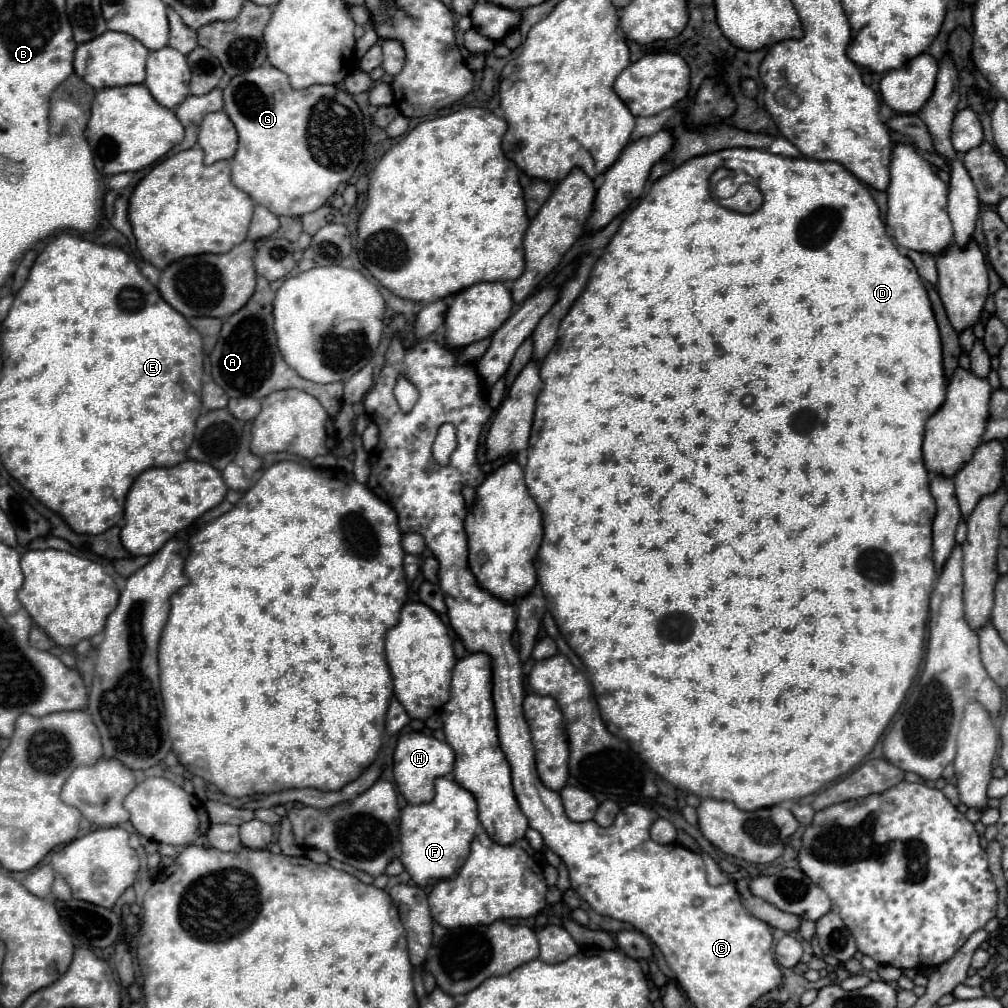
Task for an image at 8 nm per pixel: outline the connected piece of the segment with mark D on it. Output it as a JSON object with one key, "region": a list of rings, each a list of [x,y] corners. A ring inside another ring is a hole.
{"region":[[[724,149],[724,151],[716,151],[716,153],[710,153],[710,155],[700,155],[700,157],[694,157],[694,159],[690,159],[690,161],[686,161],[686,163],[682,163],[682,165],[680,165],[680,167],[676,167],[676,169],[672,169],[672,171],[670,171],[670,173],[666,173],[666,175],[664,175],[664,177],[660,177],[660,179],[658,179],[658,181],[654,181],[654,183],[652,183],[652,187],[650,187],[650,191],[648,191],[648,193],[646,193],[646,195],[644,195],[644,197],[642,197],[642,201],[640,201],[640,203],[638,203],[638,205],[636,205],[636,207],[634,207],[634,209],[630,209],[630,211],[628,211],[628,215],[626,215],[626,217],[624,217],[624,221],[622,221],[622,225],[620,225],[620,229],[618,229],[618,231],[616,231],[616,235],[614,235],[614,237],[612,237],[612,239],[610,239],[610,243],[608,243],[608,245],[606,245],[606,249],[604,249],[604,253],[602,253],[602,255],[600,255],[600,257],[598,257],[598,259],[596,259],[596,265],[594,265],[594,267],[592,267],[592,271],[590,271],[590,279],[588,279],[588,285],[586,285],[586,289],[584,289],[584,293],[582,293],[582,295],[580,295],[580,297],[578,297],[578,299],[576,299],[576,301],[574,301],[574,305],[572,305],[572,309],[570,309],[570,311],[568,311],[568,315],[566,315],[566,317],[564,317],[564,319],[562,319],[562,323],[560,323],[560,329],[558,329],[558,341],[556,341],[556,345],[554,345],[554,347],[552,347],[552,351],[550,351],[550,353],[548,353],[548,355],[546,355],[546,357],[544,357],[544,361],[542,361],[542,363],[540,363],[540,377],[542,377],[542,391],[540,391],[540,393],[538,393],[538,399],[536,399],[536,413],[534,413],[534,427],[532,427],[532,437],[530,437],[530,447],[528,447],[528,463],[526,463],[526,466],[525,466],[525,467],[524,467],[524,478],[525,478],[525,483],[526,483],[526,487],[528,487],[528,491],[530,491],[530,495],[532,495],[532,499],[534,499],[534,501],[536,501],[536,505],[538,505],[538,507],[540,507],[540,513],[542,513],[542,517],[544,517],[544,541],[542,541],[542,545],[540,545],[540,551],[538,551],[538,555],[536,555],[536,561],[534,561],[534,565],[536,565],[536,573],[538,573],[538,583],[540,583],[540,587],[542,587],[542,593],[544,593],[544,597],[546,597],[546,599],[548,599],[548,601],[546,601],[546,603],[548,603],[548,609],[550,609],[550,613],[552,613],[552,617],[554,617],[554,619],[556,619],[556,625],[558,625],[558,629],[560,629],[560,633],[562,633],[562,637],[564,637],[564,639],[566,639],[566,641],[568,641],[568,645],[570,645],[570,647],[572,647],[572,649],[574,649],[574,653],[576,653],[576,655],[578,655],[578,657],[580,657],[580,659],[582,659],[582,661],[584,661],[584,665],[586,665],[586,669],[588,669],[588,675],[590,675],[590,679],[592,679],[592,685],[594,685],[594,695],[596,695],[596,701],[598,701],[598,707],[600,707],[600,713],[602,713],[602,721],[604,721],[604,725],[606,725],[606,727],[608,727],[608,731],[610,731],[610,733],[614,733],[614,735],[616,735],[616,737],[620,737],[620,739],[622,739],[622,741],[626,741],[626,743],[630,743],[630,745],[632,745],[632,749],[634,749],[634,751],[636,751],[636,753],[638,753],[638,755],[640,755],[640,757],[642,757],[642,761],[644,761],[644,763],[646,763],[646,765],[648,765],[648,767],[650,767],[650,769],[651,769],[651,770],[652,770],[652,771],[653,771],[653,772],[655,772],[655,773],[656,773],[656,774],[657,774],[657,775],[658,775],[658,776],[659,776],[659,777],[661,777],[661,778],[662,778],[662,779],[664,779],[664,780],[665,780],[665,781],[667,781],[667,782],[669,782],[669,783],[672,783],[672,785],[676,785],[676,787],[677,787],[677,788],[678,788],[678,789],[684,789],[684,791],[690,791],[690,793],[694,793],[694,795],[698,795],[698,797],[700,797],[700,799],[708,799],[708,797],[712,797],[712,799],[722,799],[722,801],[732,801],[732,803],[736,803],[736,807],[738,807],[738,809],[742,809],[742,811],[756,811],[756,809],[762,809],[762,807],[772,807],[772,805],[778,805],[778,803],[780,803],[780,801],[788,801],[788,799],[800,799],[800,797],[806,797],[806,795],[810,795],[810,793],[816,793],[816,791],[820,791],[820,789],[822,789],[822,787],[824,787],[824,785],[826,785],[826,783],[830,783],[830,781],[834,781],[834,779],[838,779],[838,777],[842,777],[842,775],[844,775],[844,773],[848,773],[848,771],[850,771],[850,769],[852,769],[852,767],[856,767],[856,765],[858,765],[858,763],[860,763],[860,761],[862,761],[862,759],[864,759],[864,757],[866,757],[866,755],[868,755],[868,753],[870,753],[870,751],[872,751],[872,747],[874,747],[874,745],[876,745],[876,741],[878,741],[878,737],[880,737],[880,735],[882,735],[882,731],[885,731],[885,729],[886,729],[886,728],[887,728],[887,727],[888,727],[888,723],[890,723],[890,719],[892,719],[892,715],[894,715],[894,713],[896,713],[896,711],[898,711],[898,707],[900,707],[900,703],[902,703],[902,701],[904,701],[904,693],[906,693],[906,689],[908,689],[908,687],[910,687],[910,683],[912,683],[912,679],[914,679],[914,675],[916,675],[916,671],[918,671],[918,665],[920,665],[920,661],[922,661],[922,651],[924,651],[924,625],[926,625],[926,619],[928,619],[928,599],[930,599],[930,589],[932,589],[932,583],[934,583],[934,579],[936,579],[936,571],[934,571],[934,563],[932,563],[932,527],[930,527],[930,521],[932,521],[932,517],[934,517],[934,513],[936,513],[936,505],[934,505],[934,499],[932,499],[932,495],[930,495],[930,489],[928,489],[928,471],[926,471],[926,469],[924,469],[924,461],[922,461],[922,439],[924,439],[924,425],[926,425],[926,419],[928,419],[928,417],[930,417],[930,415],[934,415],[934,411],[938,411],[938,407],[942,407],[942,403],[944,403],[944,399],[946,399],[946,381],[944,381],[944,371],[942,371],[942,345],[940,345],[940,333],[938,333],[938,325],[936,325],[936,319],[934,319],[934,313],[932,313],[932,307],[930,307],[930,299],[928,299],[928,293],[926,293],[926,289],[924,289],[924,285],[922,285],[922,283],[920,283],[920,279],[918,279],[918,273],[916,273],[916,267],[914,267],[914,263],[912,263],[912,261],[910,261],[910,259],[908,259],[908,257],[904,257],[904,255],[900,255],[900,251],[898,251],[898,249],[896,249],[896,245],[894,245],[894,241],[892,241],[892,237],[890,237],[890,235],[888,235],[888,233],[886,233],[886,225],[884,225],[884,223],[882,223],[882,219],[880,219],[880,211],[878,211],[878,205],[876,205],[876,201],[874,201],[874,199],[872,199],[872,195],[870,195],[870,191],[868,191],[868,189],[866,189],[866,185],[864,185],[864,183],[862,183],[862,181],[858,181],[858,179],[856,179],[856,177],[854,177],[854,175],[852,175],[852,173],[850,173],[850,171],[848,171],[848,169],[846,169],[846,167],[842,167],[842,165],[840,165],[840,163],[836,163],[836,161],[814,161],[814,159],[806,159],[806,157],[802,157],[802,159],[790,159],[790,157],[782,157],[782,155],[772,155],[772,153],[768,153],[768,151],[760,151],[760,149]],[[718,167],[726,167],[726,169],[732,169],[732,171],[744,171],[744,173],[748,173],[748,175],[750,175],[750,177],[752,177],[752,179],[758,179],[758,187],[760,187],[760,191],[762,191],[762,195],[764,195],[764,203],[762,203],[762,209],[758,209],[758,211],[754,211],[754,213],[748,213],[748,215],[744,215],[744,213],[736,213],[736,211],[730,211],[730,209],[724,209],[724,207],[722,207],[722,205],[718,205],[718,203],[716,203],[716,201],[714,201],[714,199],[712,199],[712,197],[710,197],[710,189],[708,189],[708,179],[710,179],[710,175],[712,175],[712,173],[714,173],[714,171],[716,171],[716,169],[718,169]],[[746,395],[750,395],[750,397],[752,397],[752,403],[748,403],[748,405],[746,405]]]}

